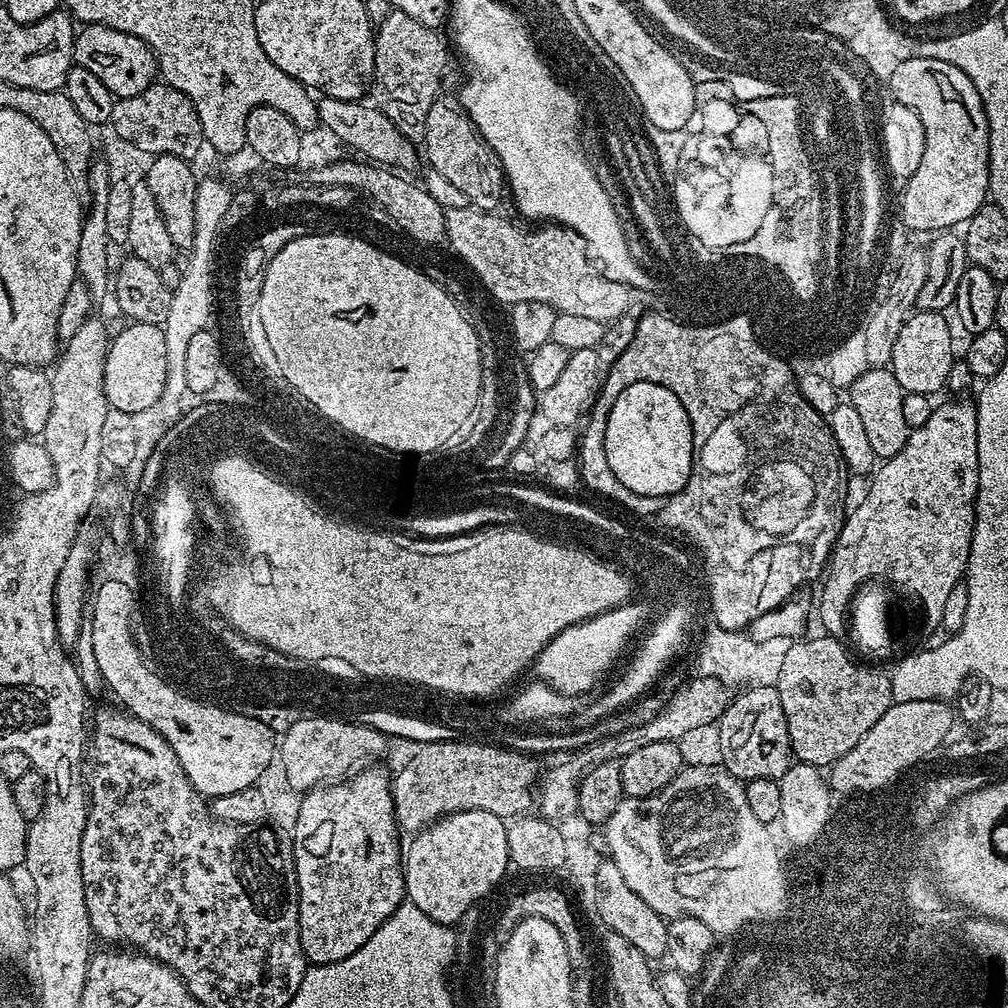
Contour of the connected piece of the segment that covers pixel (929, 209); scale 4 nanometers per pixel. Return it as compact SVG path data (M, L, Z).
M919 56L918 58L906 59L906 62L899 63L894 69L895 75L892 76L893 98L898 103L904 103L918 114L918 118L922 120L925 126L922 137L922 147L920 149L919 159L915 161L914 167L911 169L912 177L908 180L908 185L904 188L904 197L900 200L899 215L902 217L903 224L913 233L928 232L927 234L936 234L941 230L952 230L959 226L967 225L968 219L975 214L978 209L984 205L989 199L988 191L988 163L990 162L990 134L988 133L988 123L986 122L986 110L982 106L982 98L978 94L978 90L974 90L974 82L970 82L970 78L966 78L966 74L962 74L962 70L958 70L958 66L954 66L950 62L938 62L938 58L926 58Z

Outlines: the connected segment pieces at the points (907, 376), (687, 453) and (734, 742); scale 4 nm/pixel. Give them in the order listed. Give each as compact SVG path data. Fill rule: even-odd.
M913 311L893 342L890 367L894 378L905 392L932 396L947 385L952 362L949 328L941 313Z
M654 382L626 386L606 422L605 452L610 470L627 490L643 496L675 496L686 486L694 459L691 420L682 402L666 386Z
M756 684L748 690L731 701L718 721L721 734L720 764L725 772L741 782L754 778L779 780L794 763L782 698L778 698L776 687L770 685Z

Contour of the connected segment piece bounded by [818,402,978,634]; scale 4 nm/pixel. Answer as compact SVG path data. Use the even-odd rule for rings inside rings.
M968 402L968 404L940 404L937 403L933 407L930 419L926 421L926 426L918 426L909 431L906 438L906 446L902 446L902 450L898 450L898 454L894 454L889 460L883 461L871 473L872 481L868 484L868 493L860 500L860 505L856 509L854 507L844 517L838 531L834 536L836 545L832 548L832 560L827 561L826 575L823 577L824 589L819 589L818 605L821 610L823 622L825 622L828 634L840 634L845 631L846 617L850 612L852 597L855 595L860 585L872 581L891 582L897 584L900 588L905 588L912 596L920 599L920 604L924 607L924 620L934 630L940 628L942 622L942 610L946 606L946 597L950 594L950 590L954 590L954 586L958 586L965 579L968 571L968 555L970 554L970 542L972 541L972 531L974 530L974 522L976 521L976 491L978 490L978 422L976 421L976 405Z

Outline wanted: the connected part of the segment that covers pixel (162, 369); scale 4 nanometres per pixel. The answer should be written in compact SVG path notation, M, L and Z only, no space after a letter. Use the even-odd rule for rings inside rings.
M159 324L127 325L120 333L111 337L104 371L104 389L109 405L120 414L146 410L154 405L162 395L162 390L169 387L168 368L170 362L166 358L166 338L163 327Z

